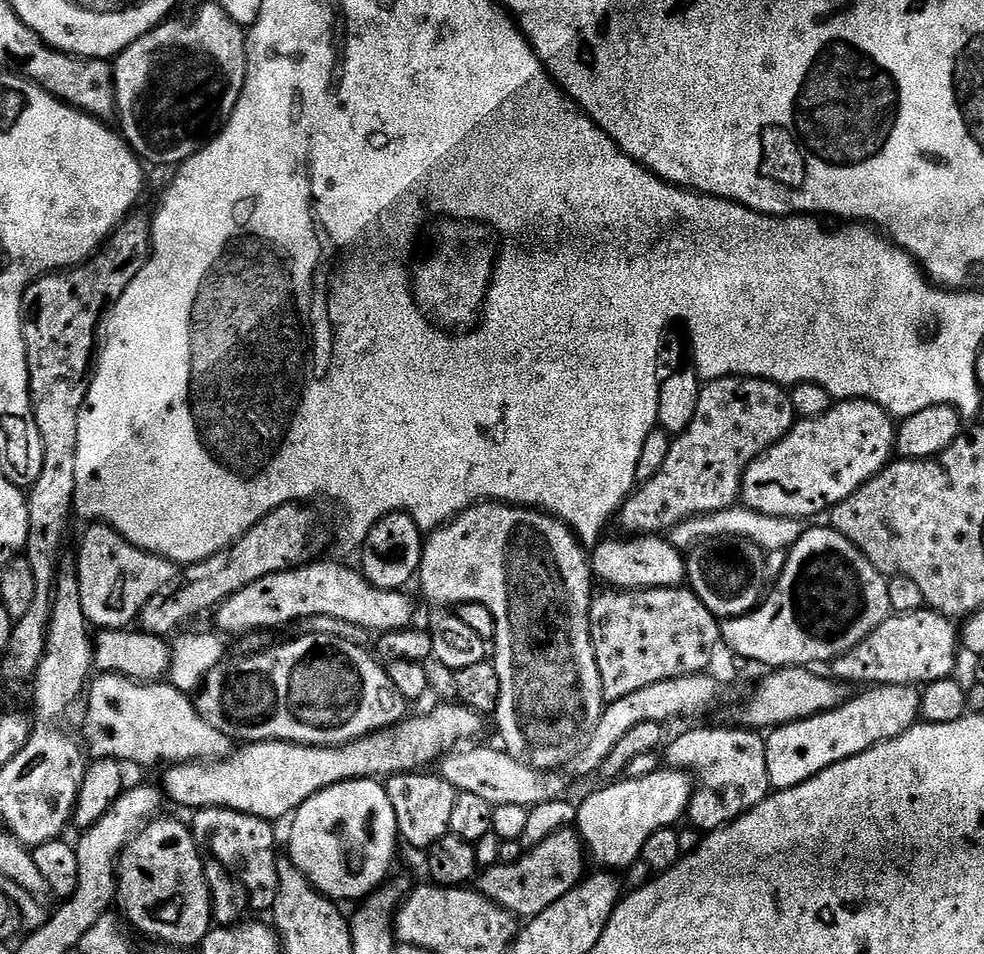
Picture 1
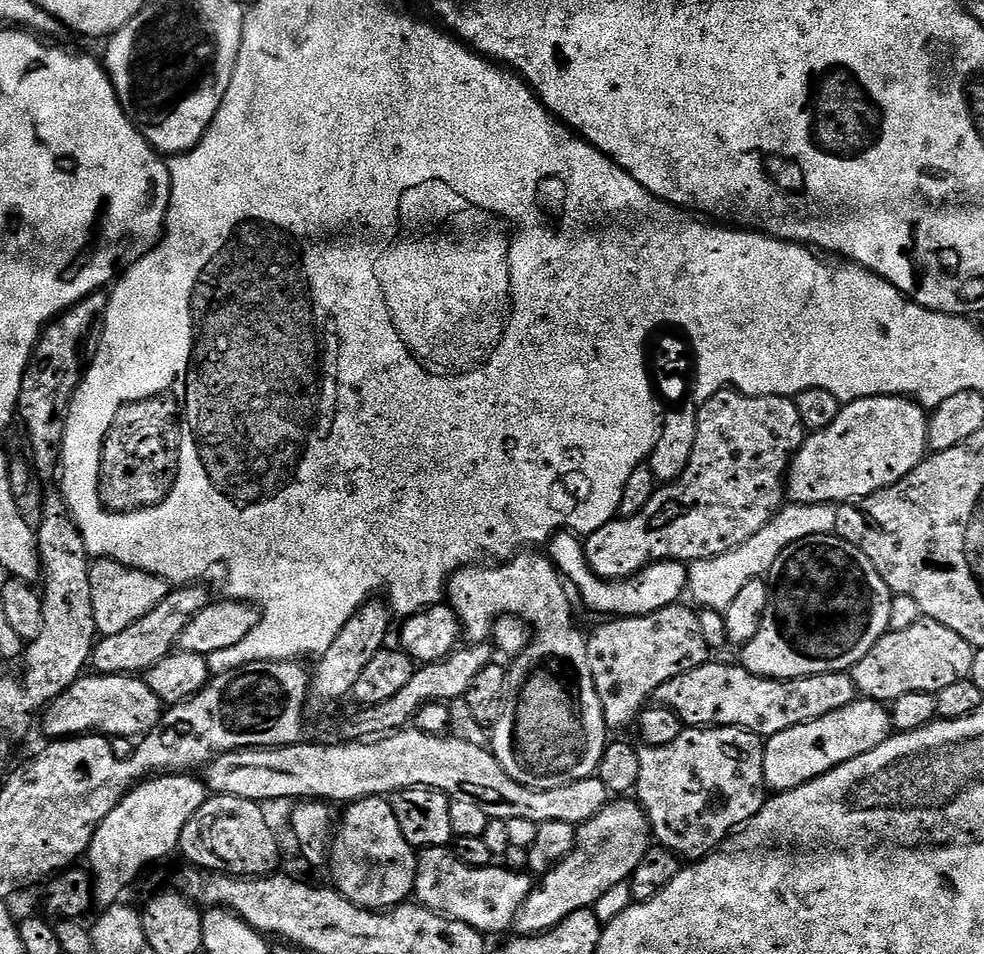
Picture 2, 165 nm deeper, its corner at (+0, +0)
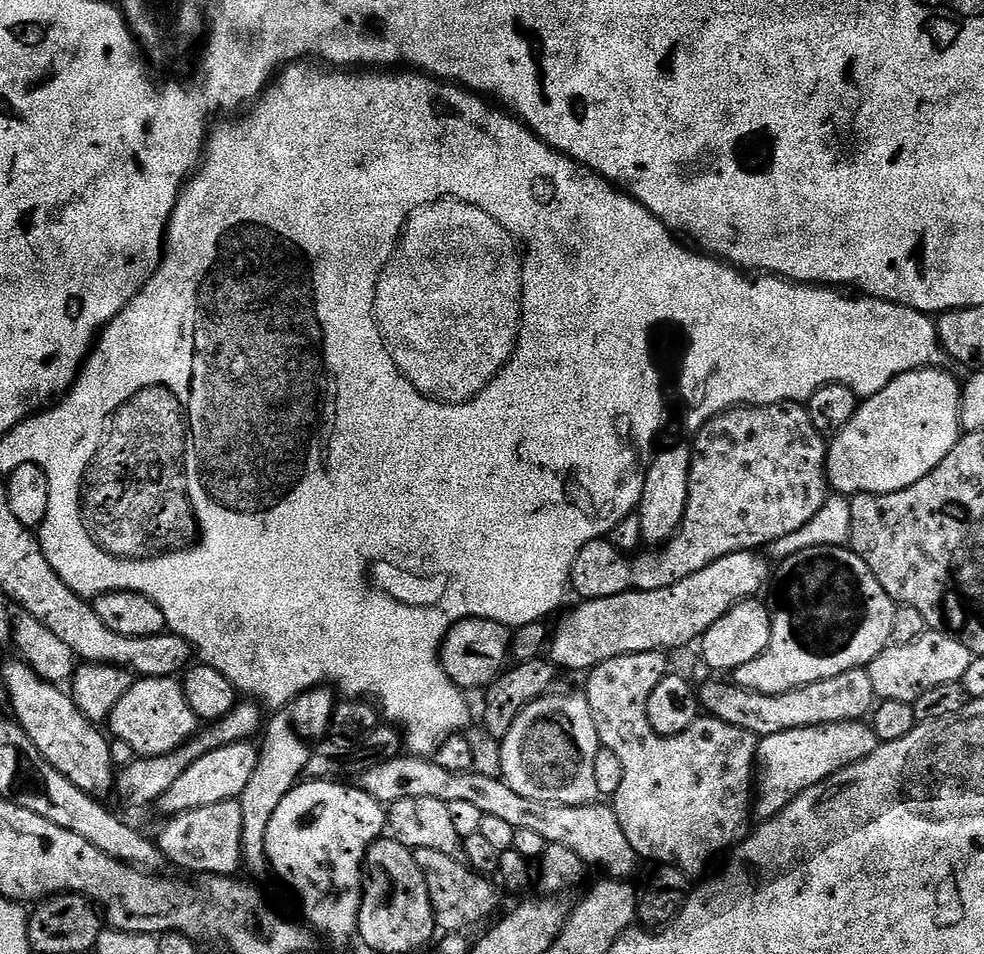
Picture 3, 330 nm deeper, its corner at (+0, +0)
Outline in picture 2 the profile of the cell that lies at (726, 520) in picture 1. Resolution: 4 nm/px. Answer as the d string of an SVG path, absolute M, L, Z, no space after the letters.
M785 503L780 513L774 517L754 538L746 538L742 546L730 550L726 554L718 554L714 558L693 560L688 564L687 595L692 595L691 603L701 609L709 608L715 612L727 612L730 602L734 602L746 582L754 582L767 577L774 562L778 562L778 554L786 550L786 546L794 546L802 538L811 536L831 536L835 533L838 514L835 504L794 504Z

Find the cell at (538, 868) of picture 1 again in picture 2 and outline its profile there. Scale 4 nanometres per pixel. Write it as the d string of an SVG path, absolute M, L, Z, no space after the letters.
M451 847L422 848L416 854L416 890L415 899L439 916L445 916L458 922L466 922L466 926L474 926L474 930L485 934L504 932L513 927L516 916L522 910L528 896L534 889L534 880L527 871L512 871L505 866L475 868L466 866L456 857Z

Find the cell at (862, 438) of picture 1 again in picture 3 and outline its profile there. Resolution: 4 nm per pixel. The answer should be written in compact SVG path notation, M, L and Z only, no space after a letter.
M929 366L919 368L913 372L907 372L901 376L896 376L887 384L881 392L867 397L856 409L854 418L850 418L850 422L846 422L846 426L841 432L831 437L828 444L828 483L831 491L836 494L843 494L849 498L857 496L859 492L869 492L870 494L890 494L898 490L906 490L906 486L914 486L914 482L918 482L918 478L926 478L926 474L930 474L930 470L934 470L942 462L942 458L946 458L946 454L950 454L950 450L954 450L954 446L959 442L962 429L960 426L960 389L961 381L955 380L948 372L943 372L943 367Z

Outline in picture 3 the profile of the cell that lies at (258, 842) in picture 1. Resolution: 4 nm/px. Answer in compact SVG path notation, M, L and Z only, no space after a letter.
M239 799L223 800L214 806L202 806L189 812L177 812L165 820L168 821L158 835L158 843L169 865L177 864L188 871L185 873L205 876L236 876L241 871L244 855Z

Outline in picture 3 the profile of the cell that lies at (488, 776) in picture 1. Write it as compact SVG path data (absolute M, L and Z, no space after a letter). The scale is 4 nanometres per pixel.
M411 754L395 756L393 760L382 762L362 773L362 787L375 800L387 806L402 798L438 798L446 803L471 802L478 806L485 816L503 818L516 829L535 830L546 842L566 846L574 850L585 865L601 868L605 877L614 880L631 881L632 875L642 867L640 855L630 846L626 838L626 830L622 830L622 822L618 822L615 807L604 802L583 804L582 806L562 806L561 804L543 804L530 798L522 798L510 790L503 779L483 777L476 772L454 774L450 770L442 770L431 759Z

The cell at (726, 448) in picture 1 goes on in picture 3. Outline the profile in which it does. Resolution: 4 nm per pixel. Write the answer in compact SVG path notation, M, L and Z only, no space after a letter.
M789 402L787 404L757 404L755 406L737 406L729 408L726 412L719 412L714 419L708 420L695 433L694 442L691 441L692 465L690 466L690 494L684 497L684 517L680 527L674 536L668 537L666 543L659 550L644 550L639 554L625 554L617 550L608 539L591 540L578 550L578 558L574 558L572 567L572 578L570 581L571 591L580 595L581 601L597 600L598 598L610 598L614 594L623 592L641 592L642 590L662 590L662 586L674 586L674 582L682 582L682 578L690 578L690 574L698 574L706 566L718 562L718 558L726 558L735 552L751 552L760 550L760 547L771 546L778 538L786 538L786 534L794 534L794 530L800 530L822 510L824 501L830 495L830 485L828 483L828 444L825 437L820 435L818 430L814 430L814 422L810 422L810 414L807 407L800 402Z

